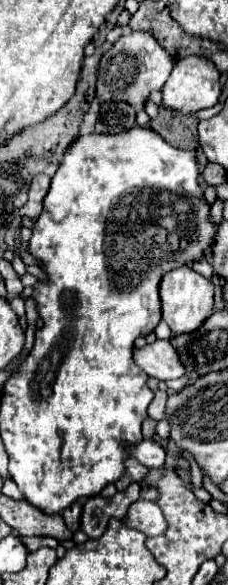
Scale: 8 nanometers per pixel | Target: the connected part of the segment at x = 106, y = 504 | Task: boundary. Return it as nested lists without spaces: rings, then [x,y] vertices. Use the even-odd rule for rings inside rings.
[[[132,483],[126,491],[118,491],[114,497],[102,497],[102,495],[94,495],[94,497],[88,497],[88,501],[84,503],[82,511],[82,521],[86,521],[86,515],[90,519],[94,519],[94,513],[96,511],[102,511],[102,521],[108,521],[110,517],[116,517],[116,519],[124,519],[126,517],[126,511],[128,507],[140,497],[140,485],[138,483]]]

